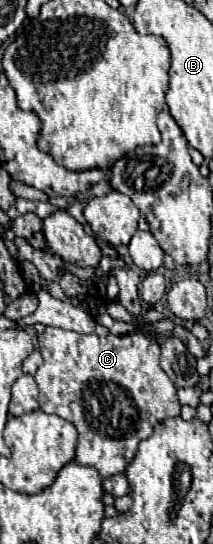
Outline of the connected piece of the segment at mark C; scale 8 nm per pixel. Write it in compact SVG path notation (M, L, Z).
M45 328L45 332L39 334L39 352L43 354L43 360L45 360L43 366L39 366L39 370L33 374L33 378L37 382L37 388L39 388L39 408L47 414L57 414L57 416L61 416L61 418L75 424L75 428L79 432L79 444L77 444L75 460L83 466L93 466L99 472L101 478L111 478L115 474L123 474L125 468L129 466L129 462L133 460L135 452L137 452L139 442L153 434L155 422L163 422L167 418L179 416L181 404L179 404L177 390L159 366L159 348L161 348L161 340L149 340L143 334L125 334L125 336L111 336L111 334L108 334L107 338L101 339L96 333L79 334L79 332L69 332L69 330L63 330L63 328Z

